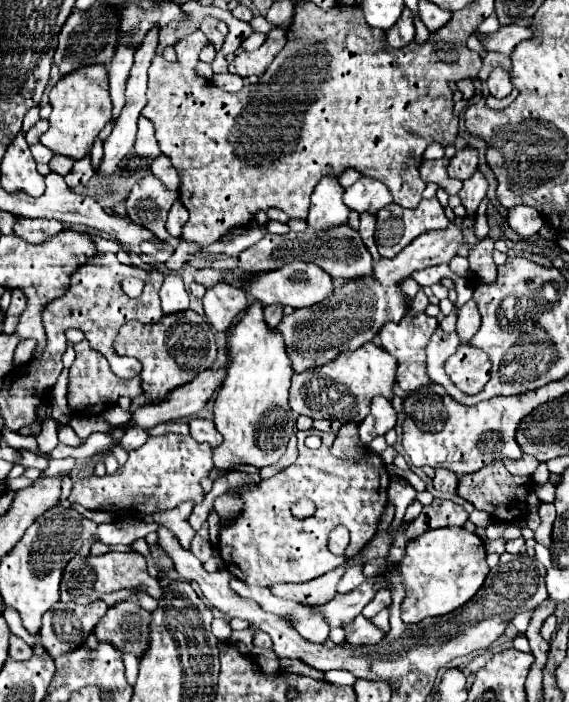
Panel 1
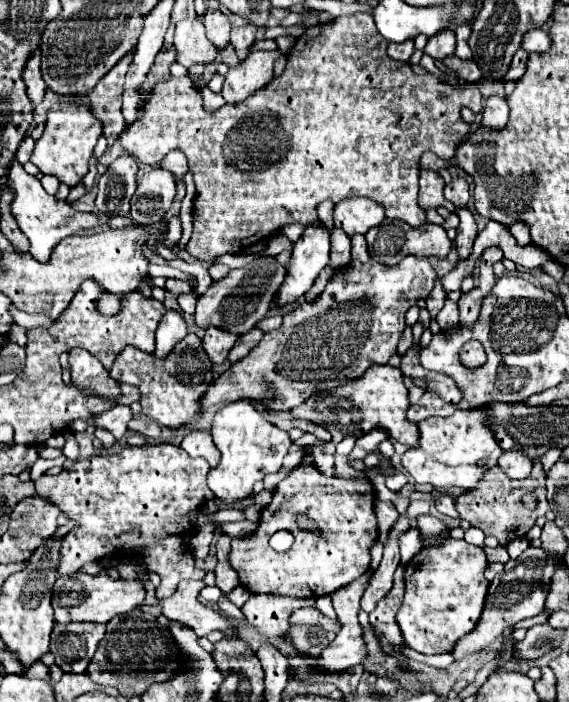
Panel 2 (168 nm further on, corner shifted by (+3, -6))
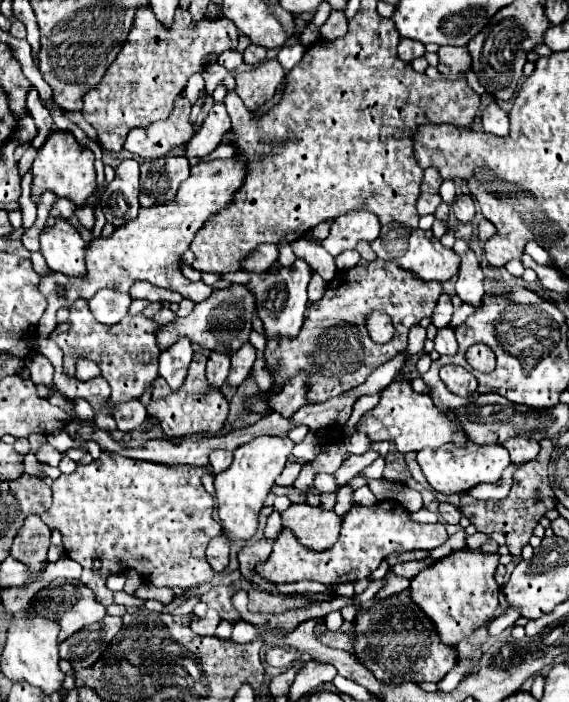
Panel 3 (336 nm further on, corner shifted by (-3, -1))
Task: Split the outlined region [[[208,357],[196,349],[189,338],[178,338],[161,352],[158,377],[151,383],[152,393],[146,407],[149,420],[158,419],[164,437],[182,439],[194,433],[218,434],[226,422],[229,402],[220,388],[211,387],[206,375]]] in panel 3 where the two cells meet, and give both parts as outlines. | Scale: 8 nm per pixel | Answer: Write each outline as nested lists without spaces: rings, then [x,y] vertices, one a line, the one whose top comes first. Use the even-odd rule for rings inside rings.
[[[178,338],[172,346],[162,350],[158,376],[165,379],[169,387],[177,389],[184,383],[195,349],[189,338]]]
[[[197,349],[194,350],[193,358],[187,368],[185,381],[181,387],[173,389],[158,376],[151,383],[152,393],[149,405],[146,407],[149,420],[158,419],[164,437],[170,439],[182,439],[194,433],[206,432],[208,435],[218,434],[226,422],[229,411],[229,402],[220,388],[211,387],[206,375],[206,363],[208,357]]]

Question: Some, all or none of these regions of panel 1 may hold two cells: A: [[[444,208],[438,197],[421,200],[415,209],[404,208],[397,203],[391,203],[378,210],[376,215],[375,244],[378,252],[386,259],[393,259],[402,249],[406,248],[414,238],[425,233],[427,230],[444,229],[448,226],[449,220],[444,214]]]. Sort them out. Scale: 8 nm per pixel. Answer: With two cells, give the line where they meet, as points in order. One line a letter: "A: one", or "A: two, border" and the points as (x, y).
A: one

